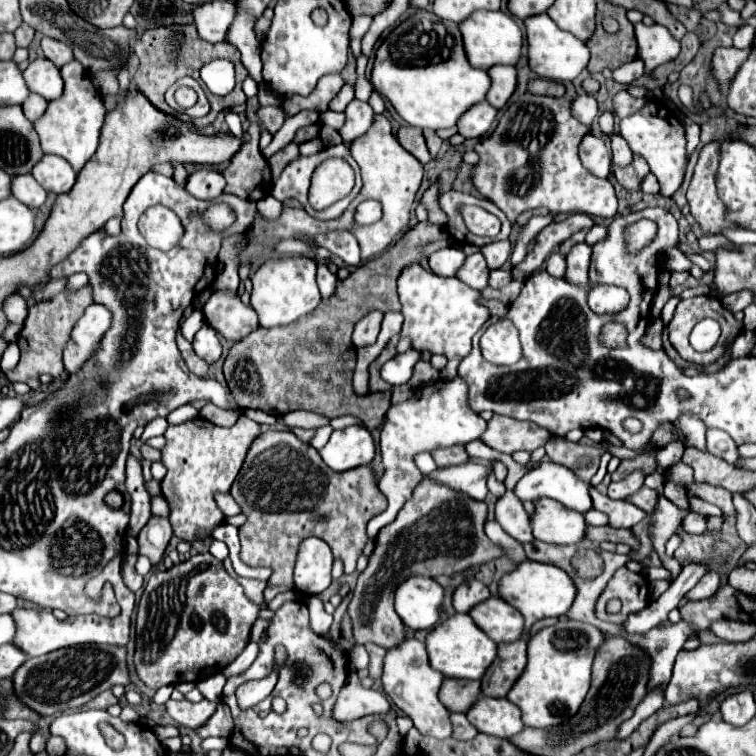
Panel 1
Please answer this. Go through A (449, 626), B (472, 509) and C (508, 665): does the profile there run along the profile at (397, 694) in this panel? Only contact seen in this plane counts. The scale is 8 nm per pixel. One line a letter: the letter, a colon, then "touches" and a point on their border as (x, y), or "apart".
A: touches (428, 660)
B: touches (398, 643)
C: apart

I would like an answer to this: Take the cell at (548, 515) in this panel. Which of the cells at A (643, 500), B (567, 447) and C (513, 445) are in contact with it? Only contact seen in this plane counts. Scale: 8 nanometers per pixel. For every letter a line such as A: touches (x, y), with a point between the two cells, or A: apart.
A: apart
B: apart
C: apart

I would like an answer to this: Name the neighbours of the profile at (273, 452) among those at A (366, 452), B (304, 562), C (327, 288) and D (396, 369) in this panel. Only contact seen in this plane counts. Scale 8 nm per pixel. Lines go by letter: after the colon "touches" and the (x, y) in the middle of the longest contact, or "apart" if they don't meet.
A: touches (333, 469)
B: touches (298, 550)
C: apart
D: apart

